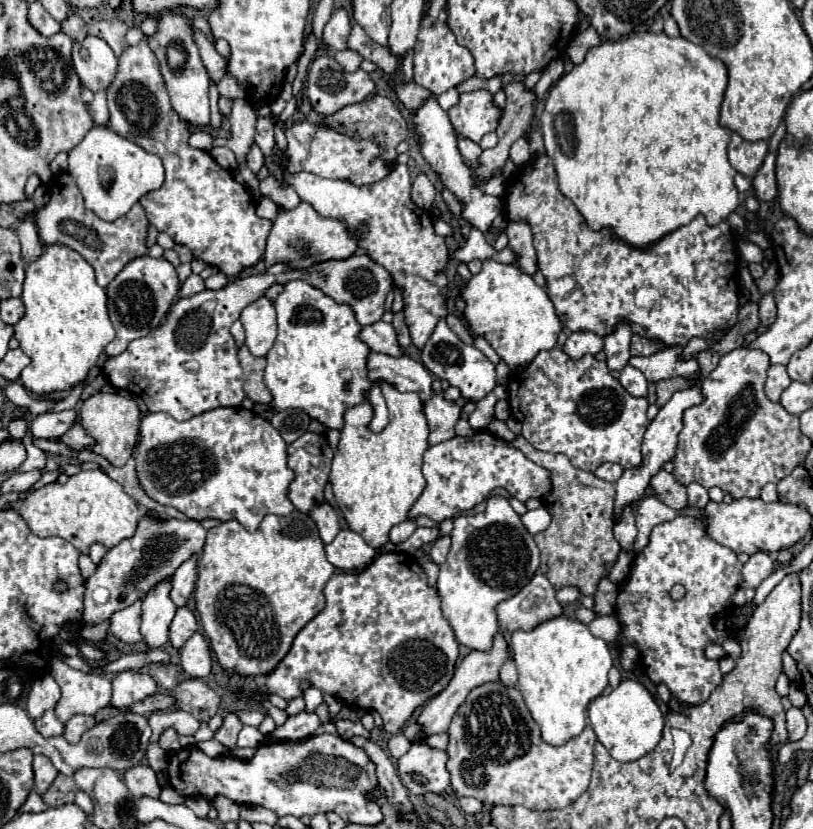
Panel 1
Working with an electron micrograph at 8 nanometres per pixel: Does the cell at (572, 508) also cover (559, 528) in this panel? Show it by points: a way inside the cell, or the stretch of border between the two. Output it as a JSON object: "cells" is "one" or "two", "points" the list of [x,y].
{"cells":"one","points":[[571,521]]}

